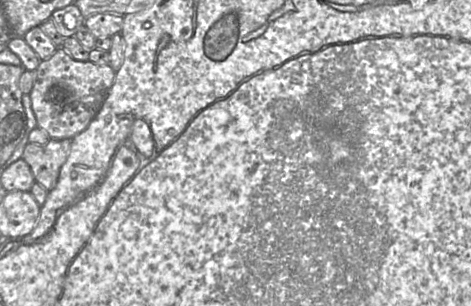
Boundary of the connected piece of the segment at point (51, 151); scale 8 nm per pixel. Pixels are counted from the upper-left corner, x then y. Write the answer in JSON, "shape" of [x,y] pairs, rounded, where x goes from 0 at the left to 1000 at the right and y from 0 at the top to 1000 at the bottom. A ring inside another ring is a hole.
{"shape":[[[106,454],[96,474],[57,467],[45,520],[57,529],[74,598],[110,621],[142,523],[153,454]]]}

